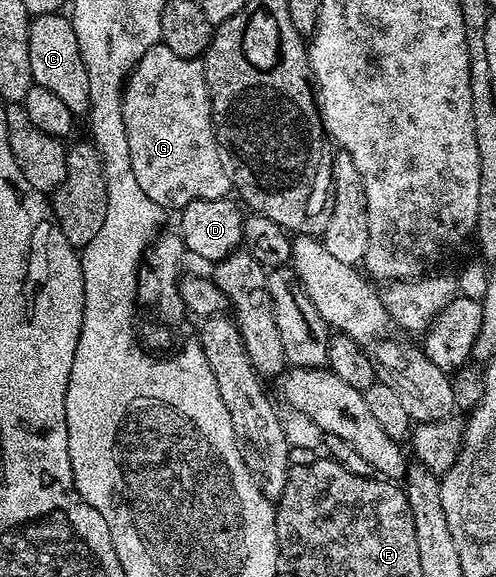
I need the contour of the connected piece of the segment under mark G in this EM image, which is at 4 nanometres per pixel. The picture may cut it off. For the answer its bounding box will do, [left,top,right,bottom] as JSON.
[122,42,233,210]

